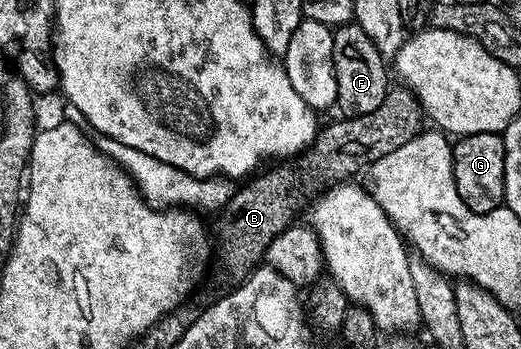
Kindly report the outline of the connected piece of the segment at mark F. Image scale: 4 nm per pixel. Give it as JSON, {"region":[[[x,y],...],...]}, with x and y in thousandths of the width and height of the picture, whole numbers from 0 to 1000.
{"region":[[[676,60],[664,66],[660,74],[649,74],[639,95],[639,172],[643,175],[643,244],[647,246],[647,289],[643,298],[645,315],[655,315],[653,327],[668,338],[693,335],[697,327],[714,324],[720,312],[726,312],[727,301],[733,301],[737,281],[743,278],[750,252],[750,235],[747,235],[747,215],[750,226],[750,203],[743,189],[741,160],[727,152],[727,140],[720,129],[720,117],[712,117],[712,106],[704,106],[704,95],[697,95],[697,83],[685,63]]]}

